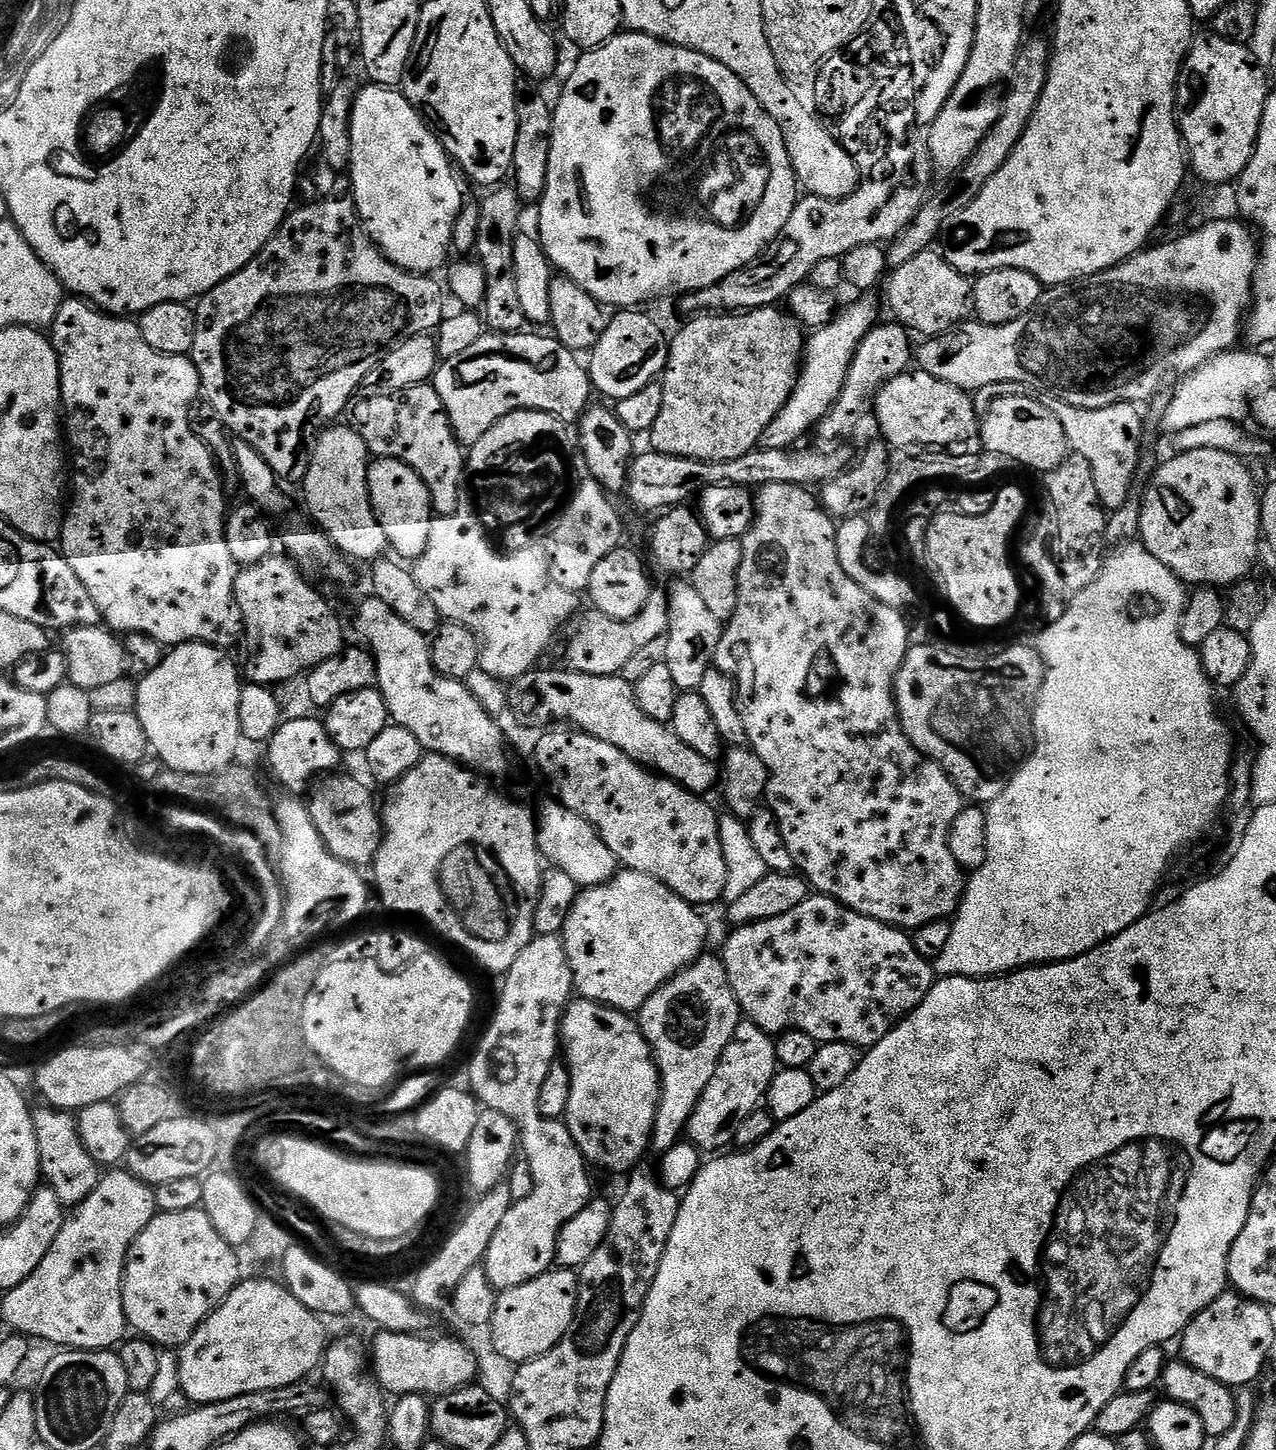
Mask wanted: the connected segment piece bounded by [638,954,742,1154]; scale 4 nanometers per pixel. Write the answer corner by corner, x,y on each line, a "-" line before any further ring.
701,954
693,964
671,976
638,1013
640,1032
652,1048
660,1072
660,1101
651,1142
660,1154
681,1143
726,1046
730,1046
730,1038
734,1038
734,1030
742,1023
738,998
734,998
723,959
708,955

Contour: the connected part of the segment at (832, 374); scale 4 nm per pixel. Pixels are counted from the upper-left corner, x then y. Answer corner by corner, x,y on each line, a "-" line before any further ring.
872,296
859,297
858,301
837,311
834,319
826,326
815,329
805,341
804,355
801,357
800,373
792,388
791,396
769,426
762,432
757,447
762,449
789,448
795,445
806,431
819,425
828,415
844,388
848,377
850,362
856,353
862,338
876,327
878,304

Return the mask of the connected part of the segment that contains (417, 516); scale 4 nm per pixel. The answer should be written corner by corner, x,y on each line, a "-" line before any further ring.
373,459
368,465
368,500
377,523
388,539
388,548
405,556
408,562
422,554
428,526
434,519
432,499
418,474
397,460

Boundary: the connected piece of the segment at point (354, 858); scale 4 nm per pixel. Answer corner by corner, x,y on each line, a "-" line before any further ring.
325,775
324,784
316,782
311,785
312,797
306,800
308,813
330,854
353,866
371,865
382,839
382,812
378,800
372,797
371,790
362,781
352,776
336,775

